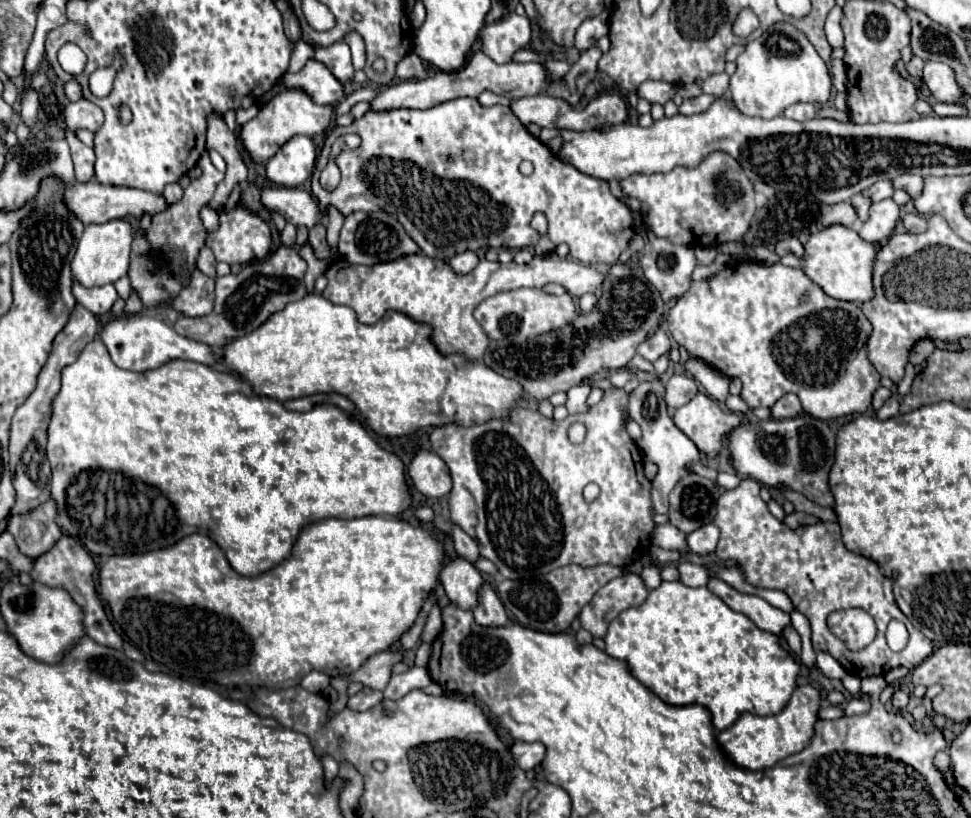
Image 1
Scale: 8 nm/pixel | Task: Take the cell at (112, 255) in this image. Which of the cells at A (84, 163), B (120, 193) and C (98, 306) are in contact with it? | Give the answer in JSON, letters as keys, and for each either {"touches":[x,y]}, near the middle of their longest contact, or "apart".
{"A":"apart","B":{"touches":[107,221]},"C":{"touches":[91,287]}}

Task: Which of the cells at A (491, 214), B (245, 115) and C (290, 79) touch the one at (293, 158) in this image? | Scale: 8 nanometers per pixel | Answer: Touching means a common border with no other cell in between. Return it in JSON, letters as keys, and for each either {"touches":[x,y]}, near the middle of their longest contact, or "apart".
{"A":{"touches":[314,164]},"B":"apart","C":"apart"}

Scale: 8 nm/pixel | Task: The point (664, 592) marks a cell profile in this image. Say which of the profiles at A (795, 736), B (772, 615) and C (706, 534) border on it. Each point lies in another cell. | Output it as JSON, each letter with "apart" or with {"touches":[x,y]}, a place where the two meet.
{"A":{"touches":[758,714]},"B":{"touches":[742,613]},"C":"apart"}

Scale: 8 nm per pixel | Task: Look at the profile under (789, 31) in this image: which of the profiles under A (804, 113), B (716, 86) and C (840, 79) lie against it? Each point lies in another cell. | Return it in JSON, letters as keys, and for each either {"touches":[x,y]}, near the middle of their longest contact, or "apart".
{"A":{"touches":[798,102]},"B":{"touches":[728,86]},"C":{"touches":[830,76]}}

